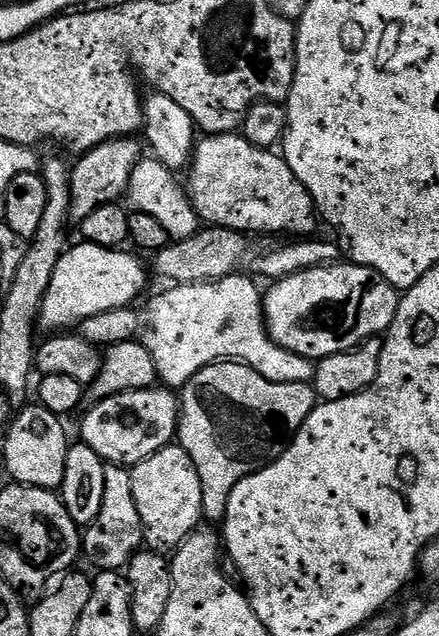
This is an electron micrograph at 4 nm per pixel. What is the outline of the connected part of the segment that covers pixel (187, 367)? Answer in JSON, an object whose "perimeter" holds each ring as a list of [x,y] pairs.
{"perimeter":[[[233,274],[221,280],[201,284],[168,286],[142,312],[142,343],[148,349],[161,385],[183,389],[194,374],[206,366],[221,362],[239,362],[250,366],[270,382],[307,384],[313,379],[314,364],[272,340],[264,325],[262,288],[251,275]]]}

